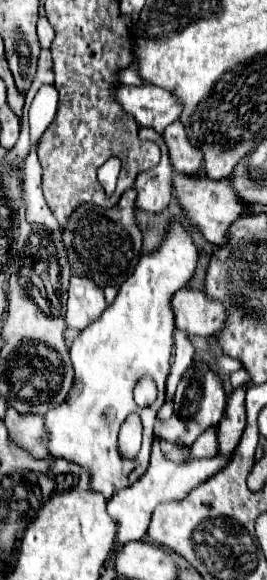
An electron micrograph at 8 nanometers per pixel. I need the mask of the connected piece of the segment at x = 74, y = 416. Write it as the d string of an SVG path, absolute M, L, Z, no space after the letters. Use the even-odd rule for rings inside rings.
M171 220L165 238L161 244L149 252L143 254L135 272L121 284L117 298L113 304L105 308L105 312L97 318L97 322L91 322L75 340L71 346L71 362L75 368L75 382L73 388L67 396L67 400L49 410L45 416L45 424L49 430L49 452L53 458L67 458L69 462L75 462L89 470L91 474L91 488L101 492L105 498L111 498L115 490L123 490L125 486L133 484L141 474L145 474L149 466L149 454L151 454L151 444L153 444L153 422L157 416L159 406L165 402L165 382L169 376L169 358L171 358L171 348L173 348L173 330L175 330L175 314L173 314L173 294L189 284L189 280L195 274L199 262L199 248L193 242L189 230L179 222ZM151 374L157 382L159 396L149 408L139 408L133 400L133 388L139 376ZM129 414L139 414L141 424L143 424L143 442L141 450L135 458L125 458L119 452L119 428L125 422Z

